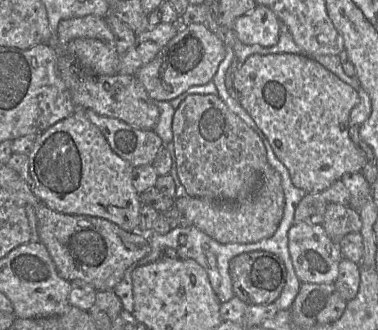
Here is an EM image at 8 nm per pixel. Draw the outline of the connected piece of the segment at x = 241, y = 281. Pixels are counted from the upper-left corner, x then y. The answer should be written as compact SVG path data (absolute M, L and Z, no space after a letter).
M252 251L229 263L233 292L247 305L268 305L277 300L286 283L286 267L276 254Z

